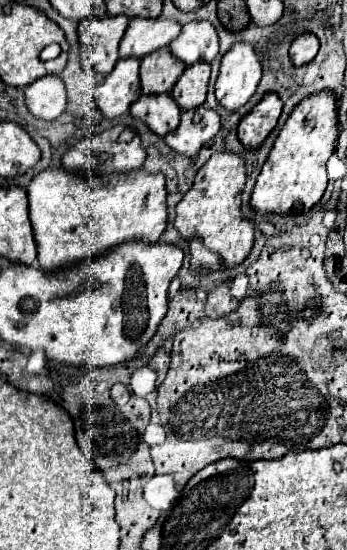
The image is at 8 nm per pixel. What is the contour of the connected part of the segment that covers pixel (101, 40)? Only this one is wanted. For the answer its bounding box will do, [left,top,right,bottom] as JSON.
[79,16,127,76]

